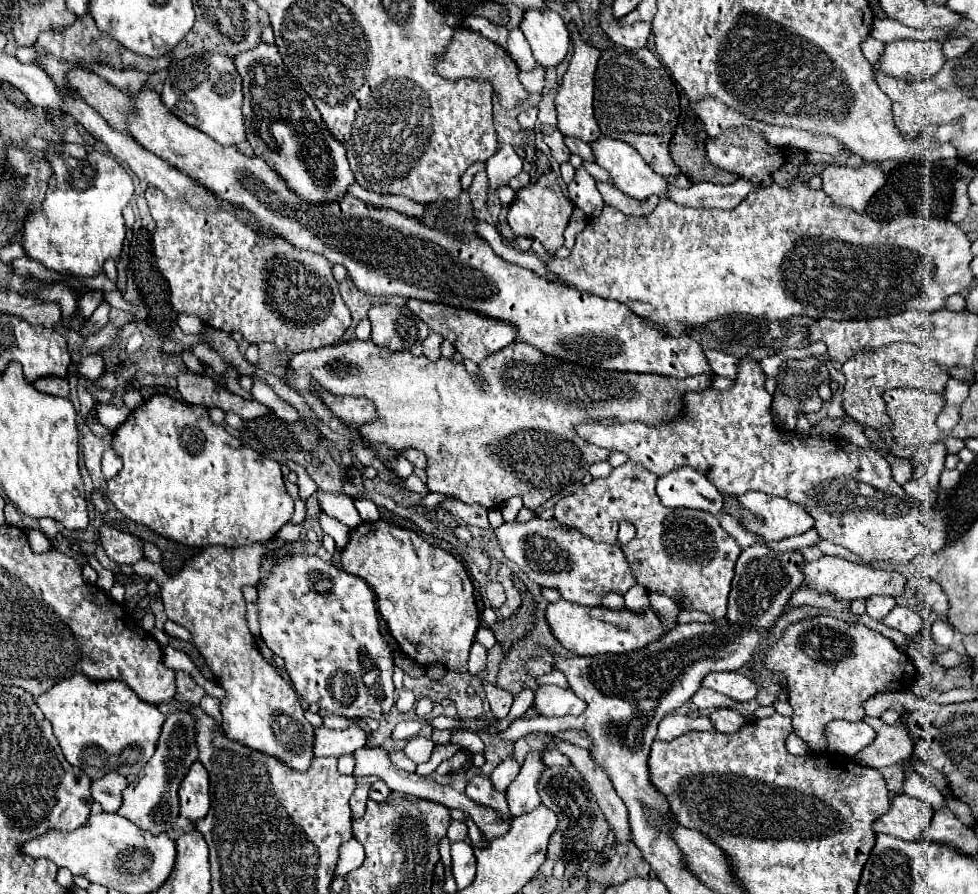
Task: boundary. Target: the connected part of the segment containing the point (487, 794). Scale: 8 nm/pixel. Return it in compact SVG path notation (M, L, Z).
M473 775L465 787L467 797L471 797L477 805L495 809L495 813L499 813L501 821L509 819L509 805L507 805L507 793L505 791L497 791L491 783L489 775Z

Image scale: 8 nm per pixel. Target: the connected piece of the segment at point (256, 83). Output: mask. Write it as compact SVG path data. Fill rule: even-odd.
M259 43L255 49L241 53L233 57L239 75L243 77L243 117L245 117L245 127L247 127L247 141L255 149L255 157L267 161L283 181L287 181L287 187L297 195L303 197L303 201L319 205L323 201L337 201L343 197L349 189L349 185L355 183L355 177L349 169L345 149L335 137L331 137L331 131L325 129L323 119L319 117L319 111L315 109L315 103L307 95L307 91L301 87L301 83L295 85L295 77L289 73L285 67L279 51L275 45Z

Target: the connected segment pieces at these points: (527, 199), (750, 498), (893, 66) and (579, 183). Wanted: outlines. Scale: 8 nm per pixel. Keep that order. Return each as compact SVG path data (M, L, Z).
M547 171L543 177L539 177L537 183L529 183L527 187L519 189L511 207L509 207L509 227L513 235L523 235L539 241L545 247L547 255L555 255L559 247L563 247L563 231L569 223L573 211L573 203L561 193L557 177L553 171Z
M751 491L741 495L739 503L757 515L763 515L765 525L759 525L755 521L747 523L745 527L765 541L781 541L785 537L801 535L815 523L815 519L803 509L803 505L795 505L793 501L781 497L769 497L765 493Z
M893 41L885 45L877 71L903 81L923 81L939 73L943 63L945 55L937 41Z
M577 169L573 181L569 183L569 199L581 207L587 217L599 217L603 209L603 199L595 187L595 179L585 169Z

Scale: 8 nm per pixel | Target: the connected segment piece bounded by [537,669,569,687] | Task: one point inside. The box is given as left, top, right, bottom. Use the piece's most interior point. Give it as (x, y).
(555, 677)

